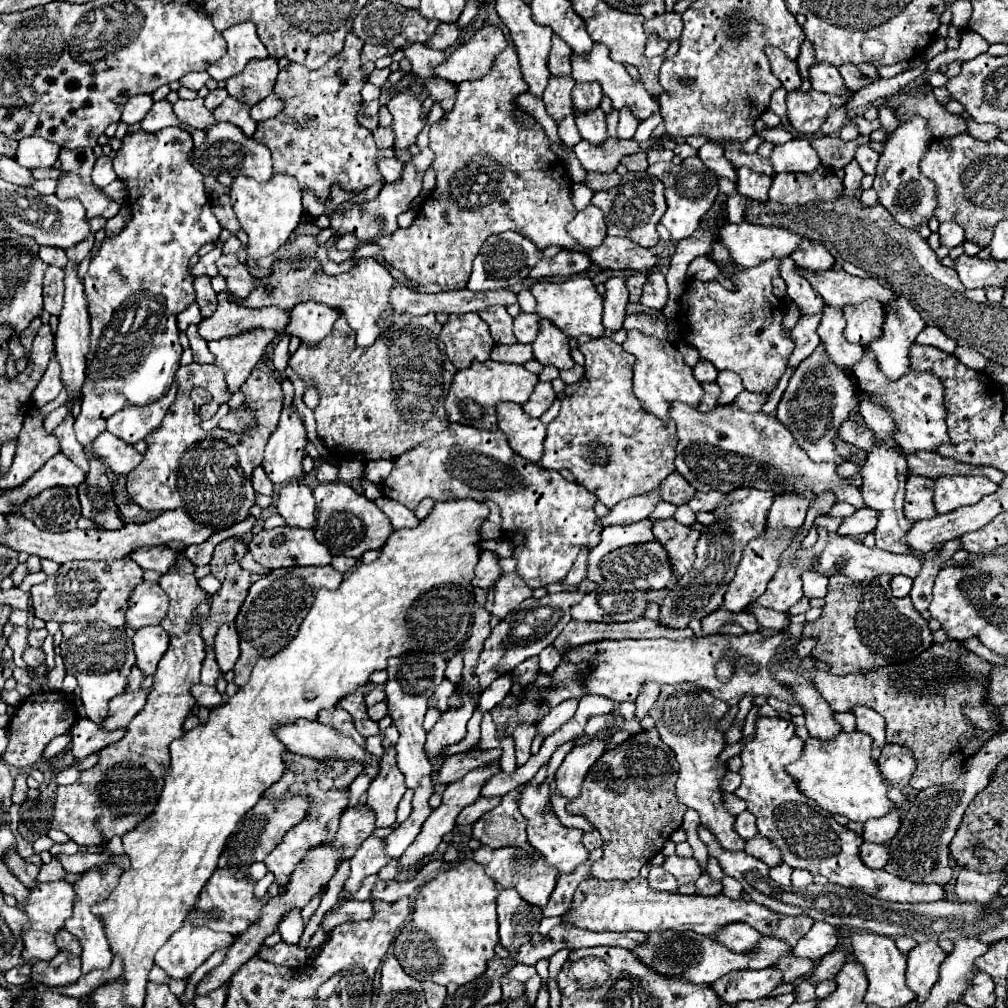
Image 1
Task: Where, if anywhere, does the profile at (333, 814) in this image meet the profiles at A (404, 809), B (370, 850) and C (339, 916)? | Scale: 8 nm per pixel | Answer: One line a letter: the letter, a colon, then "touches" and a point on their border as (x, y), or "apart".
A: apart
B: apart
C: apart

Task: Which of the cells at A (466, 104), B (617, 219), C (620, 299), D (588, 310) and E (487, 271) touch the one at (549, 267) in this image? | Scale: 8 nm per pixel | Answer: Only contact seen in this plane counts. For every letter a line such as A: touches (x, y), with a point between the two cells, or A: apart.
A: touches (573, 249)
B: apart
C: apart
D: touches (557, 280)
E: touches (532, 268)

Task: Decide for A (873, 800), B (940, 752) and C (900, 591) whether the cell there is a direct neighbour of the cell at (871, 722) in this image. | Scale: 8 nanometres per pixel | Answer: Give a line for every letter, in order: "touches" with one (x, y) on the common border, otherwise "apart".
A: touches (869, 742)
B: touches (877, 713)
C: apart

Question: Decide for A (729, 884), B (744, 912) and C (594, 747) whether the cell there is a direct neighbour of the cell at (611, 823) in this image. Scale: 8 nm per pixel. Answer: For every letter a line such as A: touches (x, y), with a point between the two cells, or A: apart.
A: apart
B: touches (613, 879)
C: touches (585, 776)

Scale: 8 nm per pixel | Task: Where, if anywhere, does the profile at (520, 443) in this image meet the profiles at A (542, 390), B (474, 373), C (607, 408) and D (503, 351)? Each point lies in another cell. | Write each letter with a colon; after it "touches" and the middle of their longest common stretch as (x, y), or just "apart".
A: touches (528, 413)
B: touches (498, 404)
C: touches (543, 444)
D: apart

